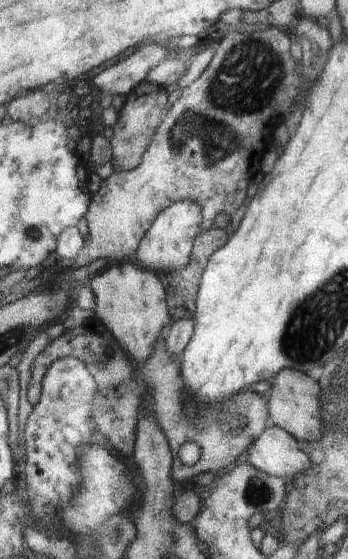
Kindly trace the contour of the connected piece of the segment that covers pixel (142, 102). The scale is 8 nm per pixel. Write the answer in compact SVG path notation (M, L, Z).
M146 85L146 94L138 98L135 106L132 106L132 95L127 95L125 104L121 113L117 117L116 124L108 130L108 136L111 141L111 150L113 151L112 163L115 169L134 170L142 161L143 154L146 153L147 147L151 145L152 137L158 125L162 125L164 118L167 117L164 113L166 105L168 105L168 93L166 89L158 86Z

